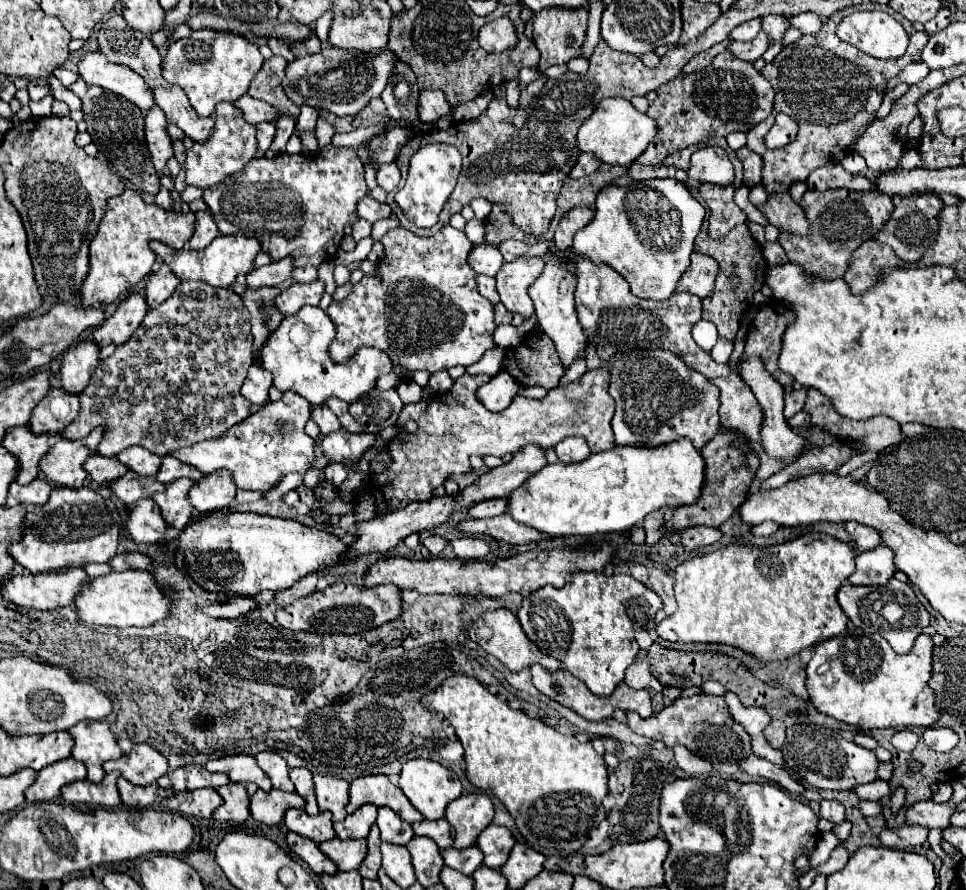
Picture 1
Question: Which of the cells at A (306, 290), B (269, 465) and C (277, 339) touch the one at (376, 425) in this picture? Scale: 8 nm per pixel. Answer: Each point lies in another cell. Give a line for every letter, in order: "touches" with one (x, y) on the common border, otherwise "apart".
A: apart
B: apart
C: touches (361, 395)

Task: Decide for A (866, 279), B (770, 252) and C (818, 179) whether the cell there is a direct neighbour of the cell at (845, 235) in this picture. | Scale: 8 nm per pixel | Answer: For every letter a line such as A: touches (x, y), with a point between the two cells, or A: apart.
A: touches (853, 253)
B: touches (783, 248)
C: touches (842, 187)

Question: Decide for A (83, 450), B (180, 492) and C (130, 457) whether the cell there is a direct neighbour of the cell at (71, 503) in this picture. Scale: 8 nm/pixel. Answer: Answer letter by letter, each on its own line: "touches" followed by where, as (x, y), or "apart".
A: touches (70, 487)
B: apart
C: apart

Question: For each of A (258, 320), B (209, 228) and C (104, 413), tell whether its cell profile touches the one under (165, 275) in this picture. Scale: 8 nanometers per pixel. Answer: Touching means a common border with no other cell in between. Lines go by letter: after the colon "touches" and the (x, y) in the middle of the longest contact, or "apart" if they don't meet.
A: apart
B: apart
C: touches (166, 298)

